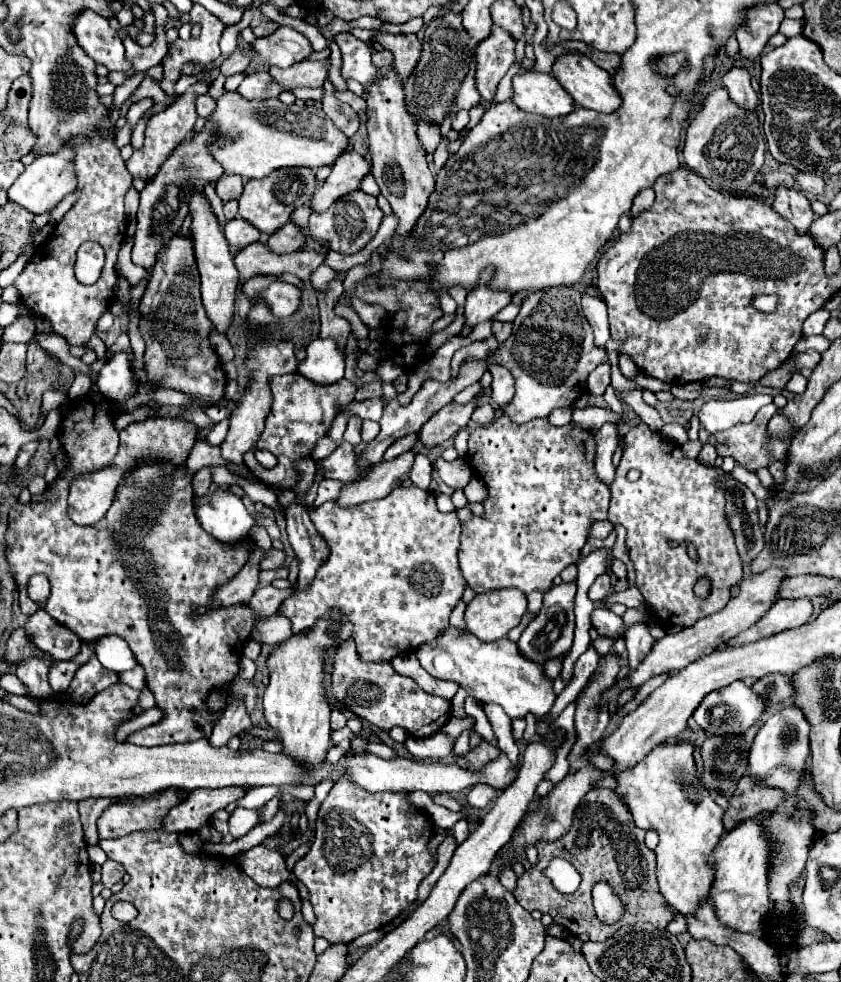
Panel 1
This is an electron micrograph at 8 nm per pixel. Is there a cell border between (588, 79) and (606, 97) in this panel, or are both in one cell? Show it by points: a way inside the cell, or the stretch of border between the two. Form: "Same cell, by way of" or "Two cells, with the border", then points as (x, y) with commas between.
Same cell, by way of (594, 91)

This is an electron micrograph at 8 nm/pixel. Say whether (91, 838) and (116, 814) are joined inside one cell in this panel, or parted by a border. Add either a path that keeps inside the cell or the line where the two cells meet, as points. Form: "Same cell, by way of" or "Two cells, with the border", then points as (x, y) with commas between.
Two cells, with the border (101, 839), (97, 829), (98, 818), (100, 818), (101, 813), (108, 806), (117, 803), (118, 798)

